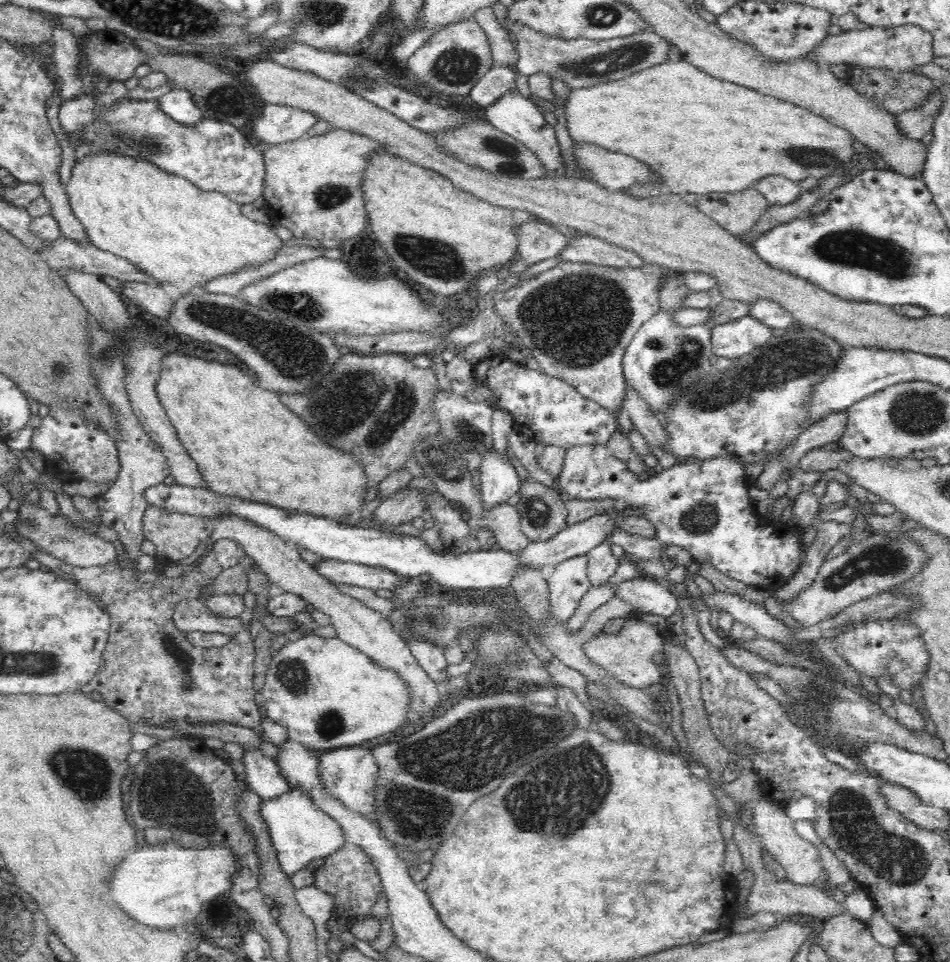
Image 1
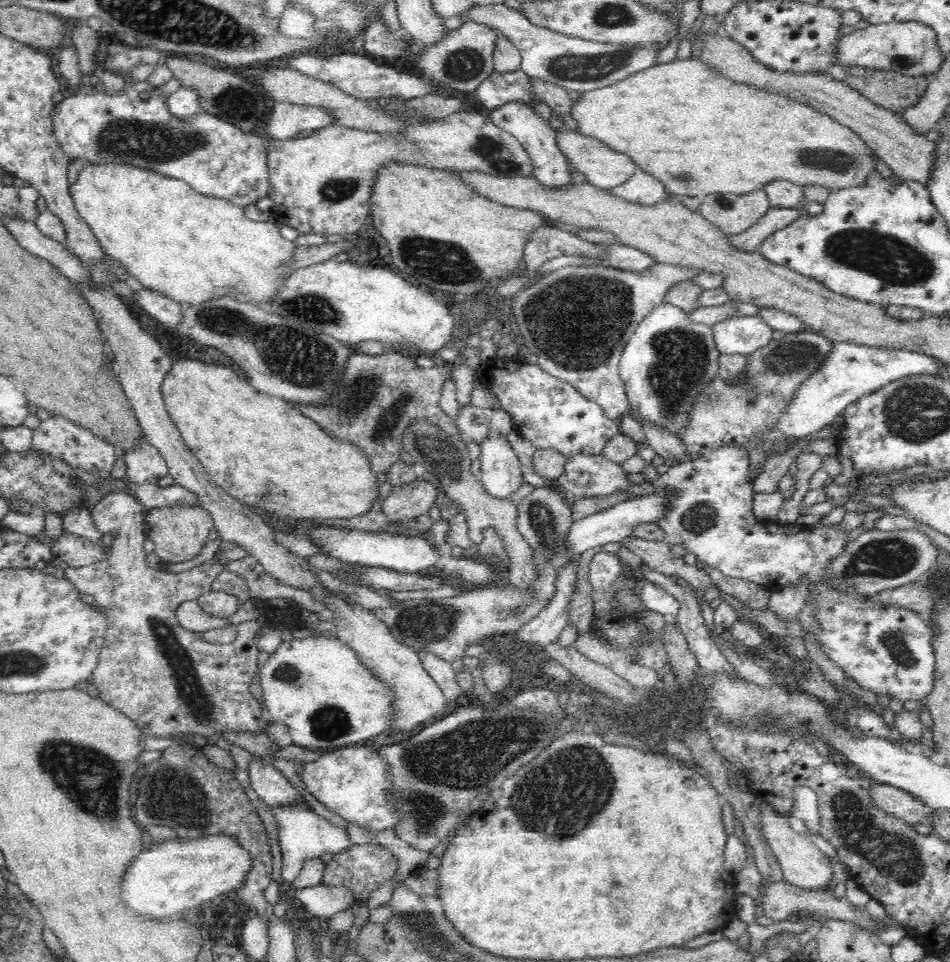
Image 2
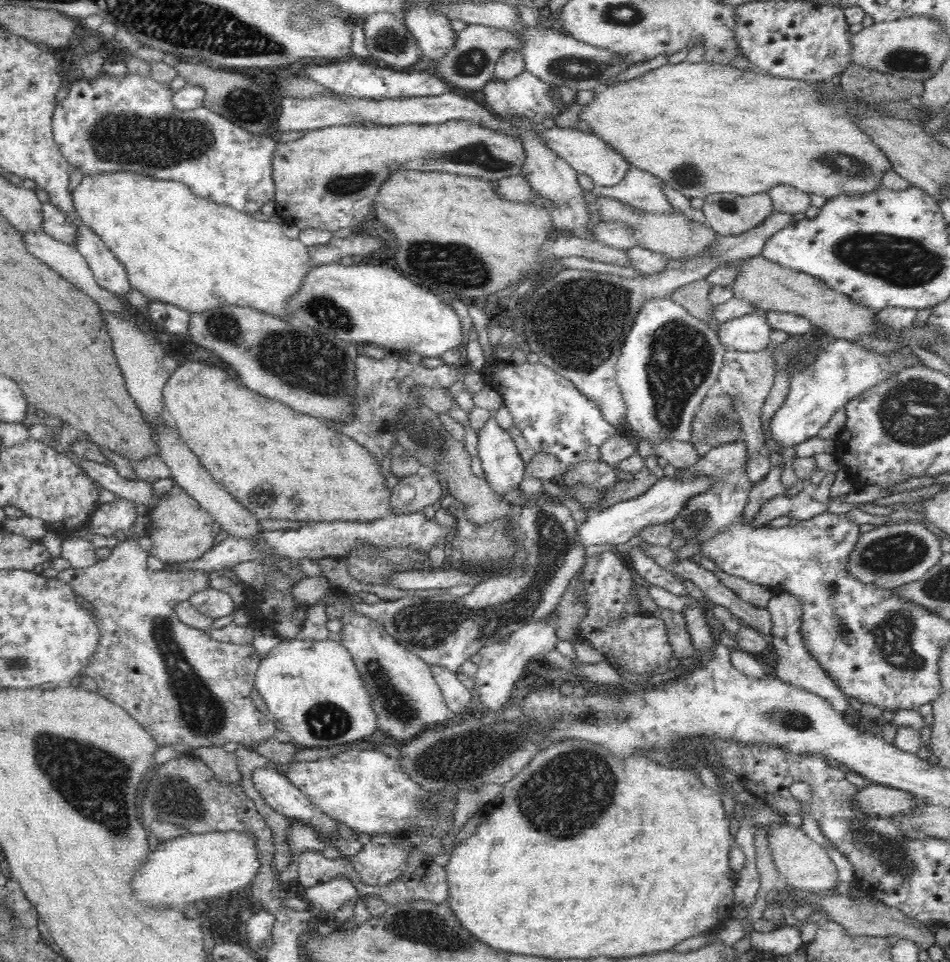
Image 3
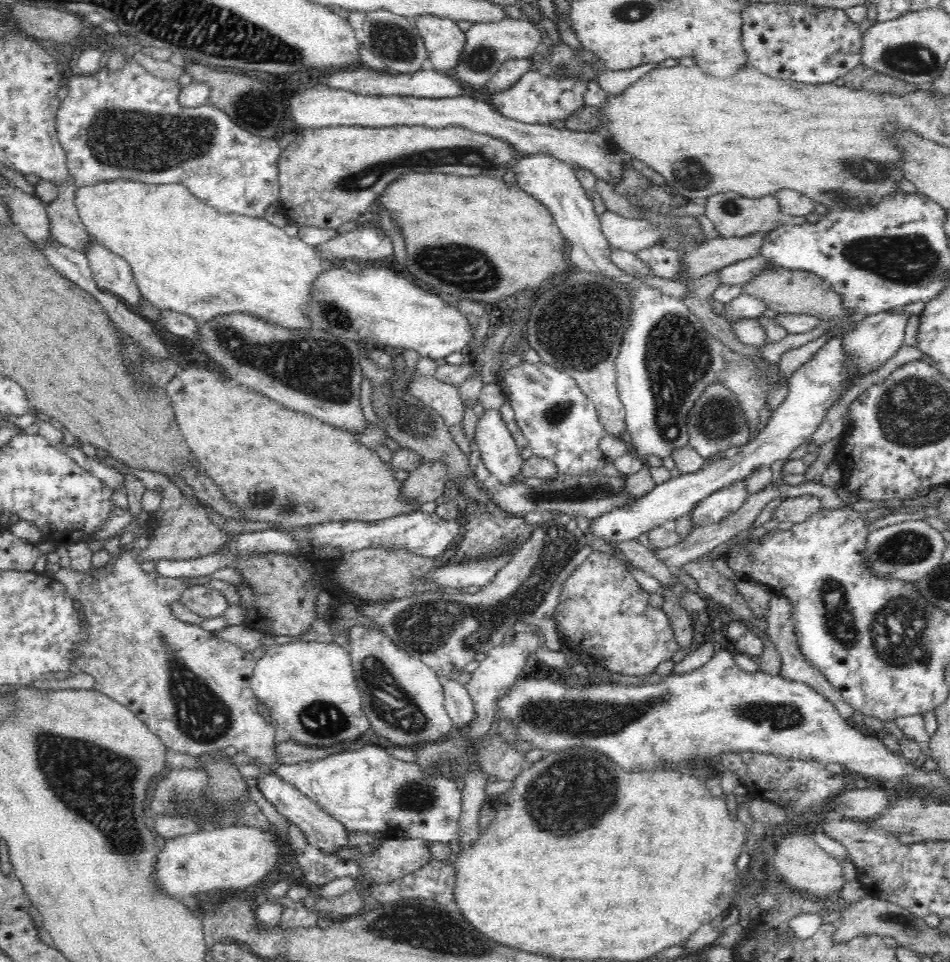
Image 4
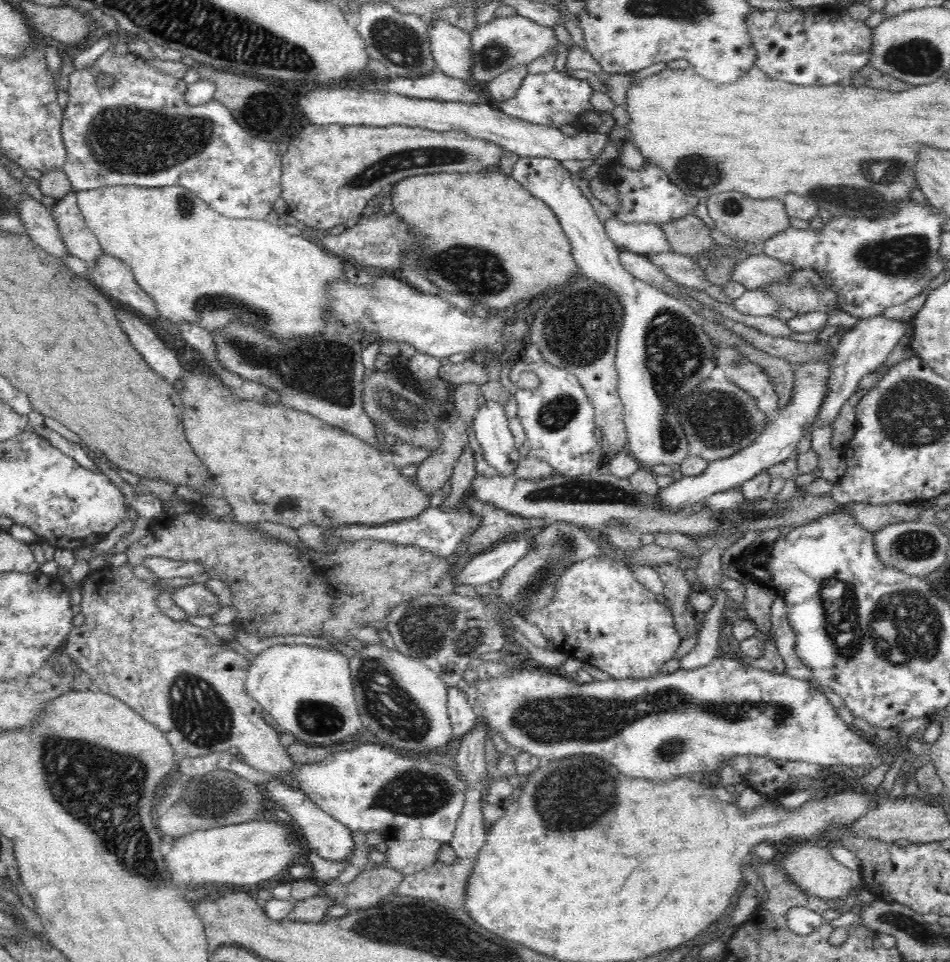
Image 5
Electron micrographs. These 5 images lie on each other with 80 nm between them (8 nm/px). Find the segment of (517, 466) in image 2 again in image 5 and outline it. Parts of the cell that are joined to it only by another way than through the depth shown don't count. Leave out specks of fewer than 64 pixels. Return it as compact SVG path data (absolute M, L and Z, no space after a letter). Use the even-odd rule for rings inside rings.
M486 400L473 420L473 432L484 450L485 461L500 475L512 474L521 459L503 404Z

